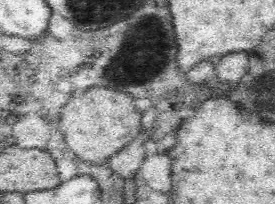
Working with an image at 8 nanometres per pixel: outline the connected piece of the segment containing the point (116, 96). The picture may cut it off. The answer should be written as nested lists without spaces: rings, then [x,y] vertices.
[[[91,87],[83,95],[70,98],[61,111],[61,131],[65,133],[67,141],[63,145],[69,145],[69,149],[75,151],[77,157],[83,161],[106,161],[141,131],[141,113],[135,111],[133,99],[135,97],[129,93],[105,87]]]

